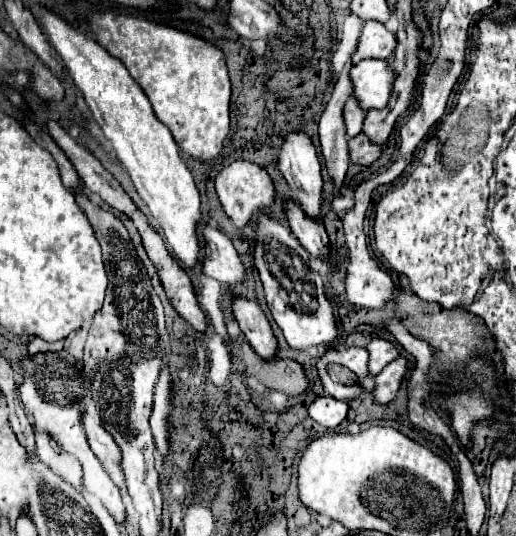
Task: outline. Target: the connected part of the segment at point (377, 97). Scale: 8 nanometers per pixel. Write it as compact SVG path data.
M363 60L351 68L353 98L361 110L385 108L391 96L395 72L385 60Z

